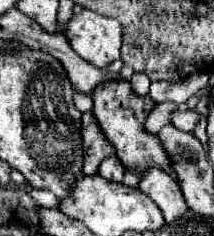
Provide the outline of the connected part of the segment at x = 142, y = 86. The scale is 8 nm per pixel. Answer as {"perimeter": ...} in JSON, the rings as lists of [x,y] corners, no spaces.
{"perimeter":[[[134,72],[134,76],[132,76],[130,84],[134,86],[134,92],[136,92],[138,96],[144,96],[144,94],[148,94],[148,88],[150,88],[150,80],[148,80],[144,74],[138,74],[138,72]]]}

